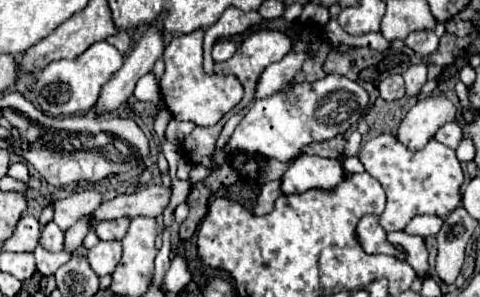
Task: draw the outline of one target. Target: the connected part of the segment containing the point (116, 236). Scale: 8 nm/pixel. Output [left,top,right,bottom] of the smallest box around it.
[95,218,129,240]

